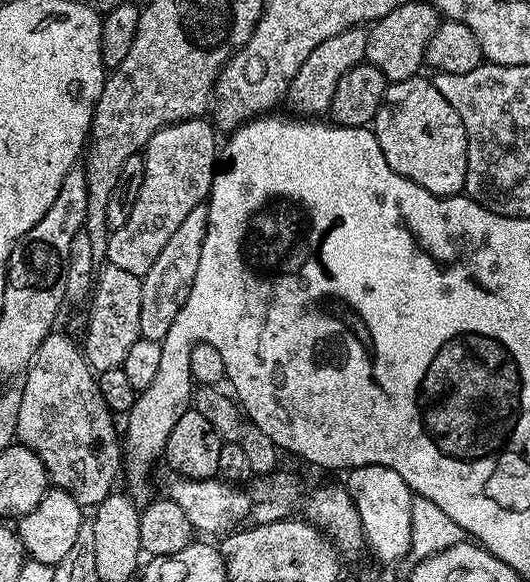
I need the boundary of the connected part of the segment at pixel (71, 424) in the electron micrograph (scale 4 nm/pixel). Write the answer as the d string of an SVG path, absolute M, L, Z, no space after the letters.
M60 329L53 330L52 334L47 335L42 341L42 345L38 345L38 353L34 353L30 369L26 373L26 390L22 392L22 409L18 409L18 425L16 426L16 439L21 444L29 447L42 461L45 466L45 471L48 474L51 486L60 487L66 493L73 495L81 508L92 509L96 504L102 502L106 496L112 494L114 488L117 486L116 478L119 480L122 475L122 439L116 436L116 423L111 411L108 410L106 401L102 401L100 396L100 385L97 376L94 374L91 367L89 367L86 360L84 360L84 352L68 335L63 335Z

